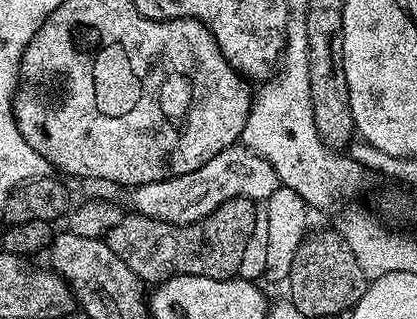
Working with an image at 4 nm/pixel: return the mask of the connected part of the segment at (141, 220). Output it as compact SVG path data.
M247 197L228 199L212 215L200 219L191 225L169 225L166 221L157 221L136 212L126 215L104 236L109 247L143 283L161 283L169 277L192 275L204 279L228 281L238 277L240 258L248 238L256 227L256 215L260 209Z

